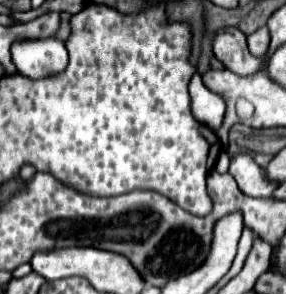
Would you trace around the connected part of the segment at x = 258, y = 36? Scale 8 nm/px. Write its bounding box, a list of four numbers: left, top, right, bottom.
[249,28,269,56]

